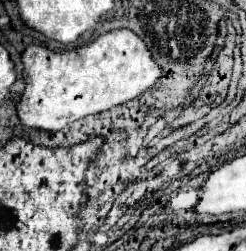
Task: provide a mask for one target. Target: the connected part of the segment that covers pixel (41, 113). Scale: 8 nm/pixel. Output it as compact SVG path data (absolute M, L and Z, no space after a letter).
M120 28L102 34L84 52L52 52L46 46L30 44L22 54L26 88L18 102L18 116L24 126L60 130L88 114L98 114L142 96L162 76L150 48L132 30Z

